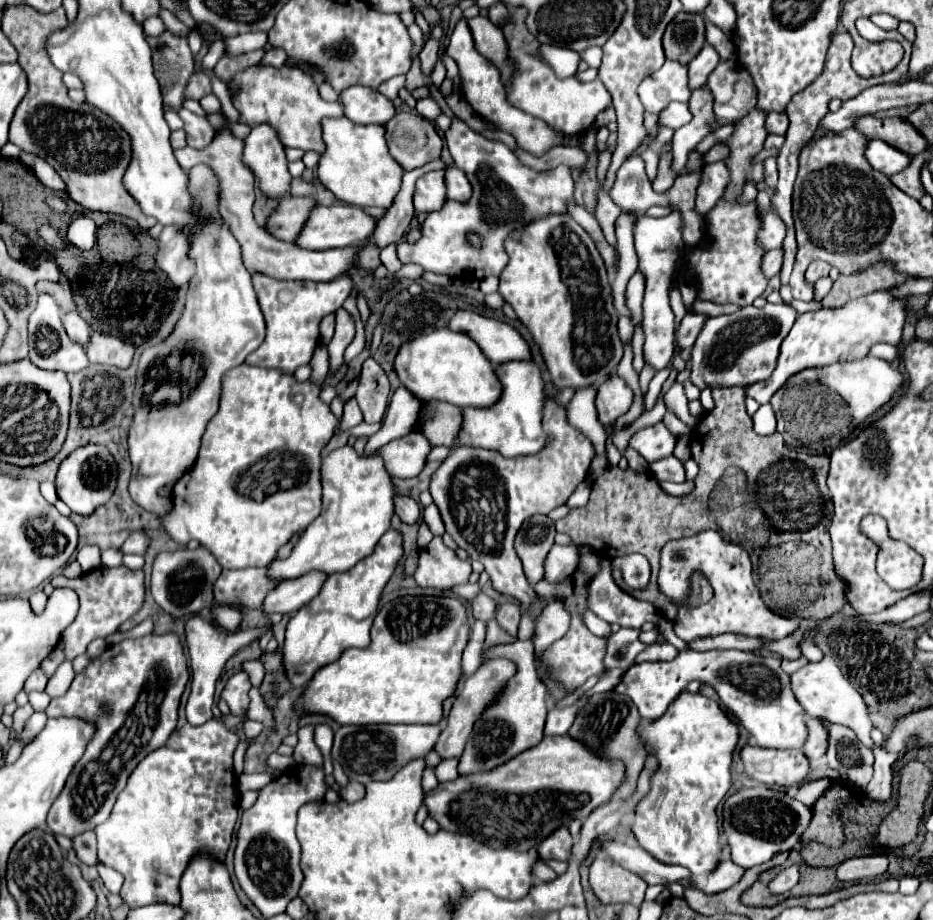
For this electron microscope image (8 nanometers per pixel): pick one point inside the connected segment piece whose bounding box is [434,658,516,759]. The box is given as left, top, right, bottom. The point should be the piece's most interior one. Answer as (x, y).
(480, 690)

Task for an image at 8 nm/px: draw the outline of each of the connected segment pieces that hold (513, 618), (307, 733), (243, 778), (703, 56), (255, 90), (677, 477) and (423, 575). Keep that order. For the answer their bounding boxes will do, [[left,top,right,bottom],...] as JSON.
[[498,603,520,635],[294,725,322,765],[237,771,272,794],[688,41,720,89],[230,65,344,153],[650,455,686,483],[414,537,472,591]]

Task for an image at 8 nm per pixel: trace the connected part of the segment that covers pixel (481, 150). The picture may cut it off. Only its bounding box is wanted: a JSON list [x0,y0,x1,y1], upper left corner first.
[398,117,574,281]

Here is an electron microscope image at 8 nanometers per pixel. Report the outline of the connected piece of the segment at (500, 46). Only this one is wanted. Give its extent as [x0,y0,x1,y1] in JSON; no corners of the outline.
[468,15,514,85]

